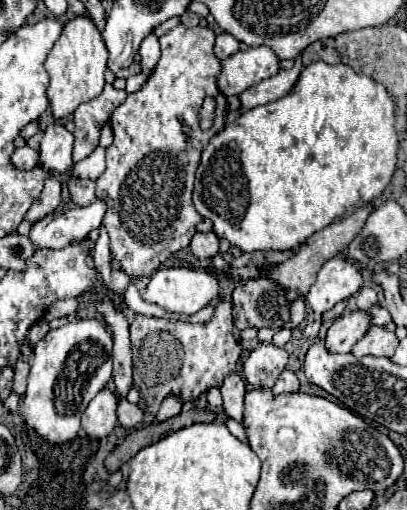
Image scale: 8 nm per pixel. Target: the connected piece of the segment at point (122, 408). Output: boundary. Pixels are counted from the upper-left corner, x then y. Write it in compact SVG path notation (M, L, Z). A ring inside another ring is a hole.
M119 398L117 400L117 418L125 430L135 430L143 422L143 410L137 404L131 404L125 398Z

